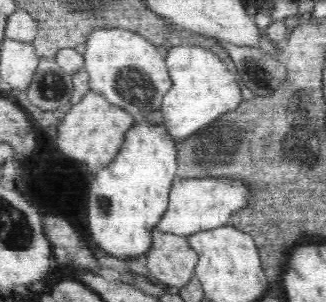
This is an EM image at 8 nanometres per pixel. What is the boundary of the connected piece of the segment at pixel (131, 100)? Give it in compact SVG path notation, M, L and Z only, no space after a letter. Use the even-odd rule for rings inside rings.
M114 29L98 30L94 33L98 33L98 35L91 35L89 41L85 43L86 51L83 55L84 69L89 76L90 90L95 94L102 95L111 106L120 107L132 115L136 122L144 120L150 111L160 110L160 103L173 85L170 73L166 68L164 52L150 41L130 31Z

